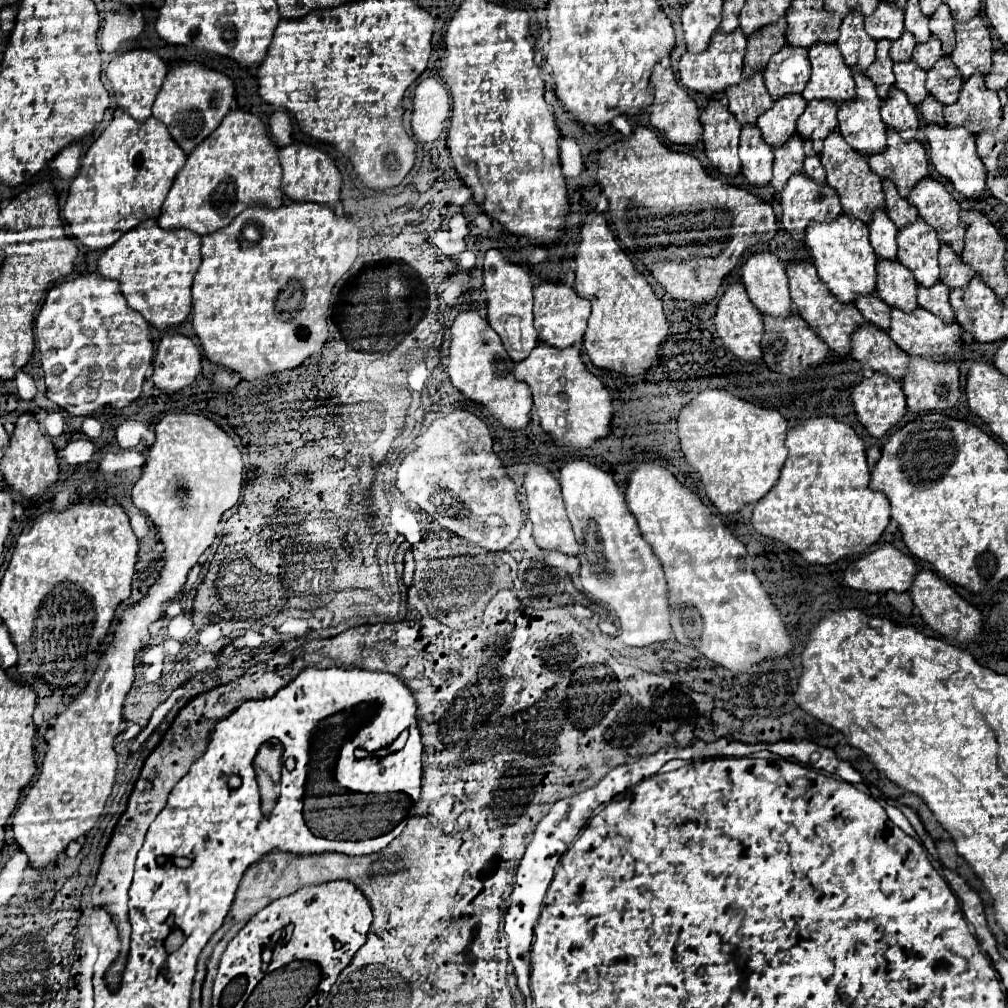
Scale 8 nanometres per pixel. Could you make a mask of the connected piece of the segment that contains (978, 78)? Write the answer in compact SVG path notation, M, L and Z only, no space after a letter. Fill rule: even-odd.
M973 74L959 90L955 104L943 108L945 122L951 126L965 126L977 134L983 128L995 128L1001 120L1001 102L995 90L987 90L985 76Z

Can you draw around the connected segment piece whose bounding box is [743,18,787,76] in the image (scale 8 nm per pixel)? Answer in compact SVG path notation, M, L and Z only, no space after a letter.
M779 18L779 22L771 26L763 26L763 30L757 30L751 38L747 38L747 54L743 62L743 76L751 76L757 70L763 70L767 66L767 60L785 44L785 30L787 20Z

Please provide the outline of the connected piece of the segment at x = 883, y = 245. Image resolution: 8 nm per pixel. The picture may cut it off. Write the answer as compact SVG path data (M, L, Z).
M877 208L875 212L871 212L871 222L869 226L869 234L871 234L871 246L875 248L875 254L879 258L887 258L887 260L895 260L897 254L897 226L891 222L891 218L887 218L885 208Z

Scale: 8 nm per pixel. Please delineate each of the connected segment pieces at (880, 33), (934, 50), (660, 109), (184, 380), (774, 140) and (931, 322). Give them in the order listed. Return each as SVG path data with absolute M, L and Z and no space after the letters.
M879 2L871 18L865 18L865 30L875 40L897 40L903 32L903 10L895 10L895 6L887 6L887 2Z
M931 36L927 42L923 42L923 46L917 44L913 50L913 58L923 70L929 70L939 56L943 56L943 50L939 44L939 38L935 38L935 36Z
M657 64L653 70L653 76L651 76L651 84L655 86L655 100L651 104L651 116L649 116L651 126L661 130L675 144L687 144L687 146L697 144L697 140L701 138L699 108L697 108L695 100L689 96L689 92L683 86L679 86L679 80L677 80L673 68L663 66L663 72L661 72L661 64Z
M173 332L159 340L153 360L153 382L165 392L177 392L189 386L201 372L201 354L193 340Z
M785 94L777 98L773 106L757 118L757 126L761 128L765 142L771 146L787 142L787 138L795 132L795 122L803 114L805 106L807 100L801 94Z
M917 306L911 314L891 308L891 326L889 336L895 340L895 344L905 350L907 354L921 354L921 356L947 356L951 360L957 360L961 356L961 330L957 324L943 324L941 318L933 316L929 310L923 310Z

